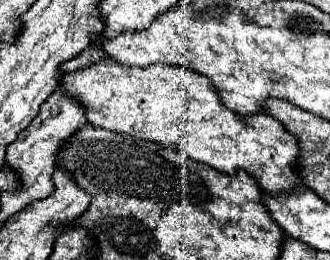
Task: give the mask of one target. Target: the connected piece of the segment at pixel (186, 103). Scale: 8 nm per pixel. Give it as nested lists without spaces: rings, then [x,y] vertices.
[[[101,59],[99,63],[67,73],[61,79],[59,89],[85,107],[85,117],[91,125],[117,133],[127,133],[137,139],[147,139],[161,145],[175,145],[177,151],[181,151],[183,155],[191,157],[193,161],[205,163],[221,173],[235,173],[237,169],[243,169],[255,177],[255,181],[267,195],[279,195],[279,191],[301,185],[299,175],[293,169],[295,157],[299,157],[299,145],[295,145],[295,137],[291,137],[291,133],[287,133],[279,123],[271,121],[271,117],[267,117],[265,113],[241,117],[235,111],[227,109],[219,101],[215,89],[211,89],[211,83],[203,75],[187,67],[163,63],[155,63],[149,67],[131,67],[119,65],[113,59]]]

